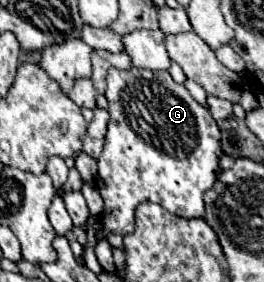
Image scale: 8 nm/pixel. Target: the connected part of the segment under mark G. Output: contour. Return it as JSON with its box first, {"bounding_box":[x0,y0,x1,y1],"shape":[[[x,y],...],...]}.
{"bounding_box":[97,68,221,250],"shape":[[[109,68],[107,72],[107,90],[105,98],[109,100],[109,130],[105,136],[103,152],[97,160],[99,164],[99,180],[105,184],[105,188],[99,188],[101,198],[105,202],[99,238],[103,240],[109,234],[109,244],[113,248],[123,250],[123,240],[117,234],[131,234],[135,230],[135,208],[137,204],[149,200],[161,204],[165,210],[169,210],[175,216],[181,218],[201,218],[205,214],[203,194],[213,188],[217,176],[219,176],[219,140],[221,132],[217,128],[217,122],[211,118],[209,110],[195,102],[191,94],[185,90],[183,84],[177,84],[169,72],[153,72],[153,70],[141,70],[141,68],[129,68],[129,70],[117,70]]]}

